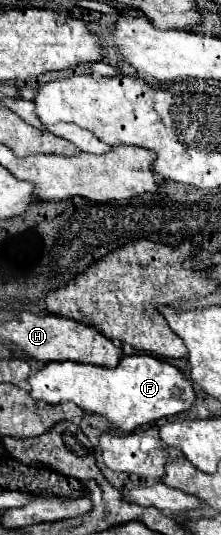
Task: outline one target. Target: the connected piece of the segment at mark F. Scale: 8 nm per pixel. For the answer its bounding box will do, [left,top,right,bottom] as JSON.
[28,355,192,433]

